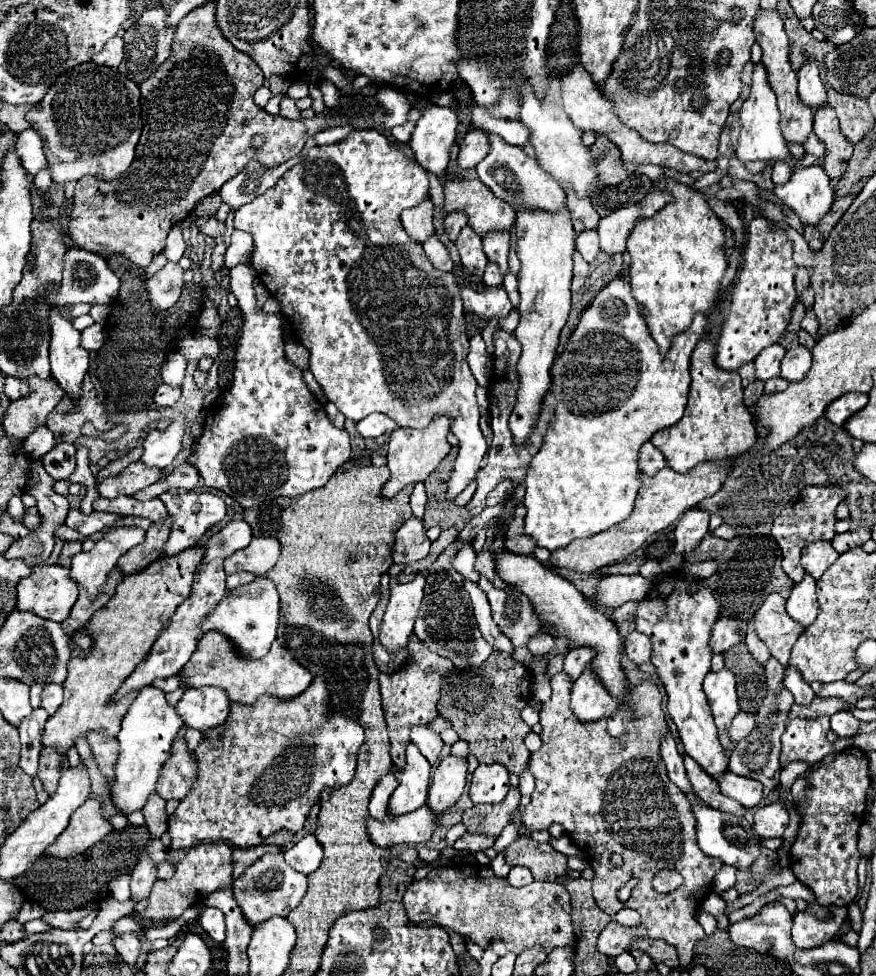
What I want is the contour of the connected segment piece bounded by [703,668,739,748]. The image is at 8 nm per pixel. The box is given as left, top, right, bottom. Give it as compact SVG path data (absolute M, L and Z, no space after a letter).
M727 668L719 672L709 672L703 682L703 692L707 694L711 712L715 716L715 724L719 728L719 740L723 748L729 748L733 742L725 736L725 730L733 714L739 712L737 692L735 692L735 674Z

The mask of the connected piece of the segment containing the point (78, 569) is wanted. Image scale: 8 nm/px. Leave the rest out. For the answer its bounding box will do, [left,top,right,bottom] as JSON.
[71,526,145,600]

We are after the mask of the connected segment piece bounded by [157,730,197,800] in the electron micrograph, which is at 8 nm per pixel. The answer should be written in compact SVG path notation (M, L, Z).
M181 730L181 738L177 738L177 746L173 746L173 754L159 774L157 794L163 800L181 800L189 792L189 786L193 784L195 776L195 756L187 750L185 730Z

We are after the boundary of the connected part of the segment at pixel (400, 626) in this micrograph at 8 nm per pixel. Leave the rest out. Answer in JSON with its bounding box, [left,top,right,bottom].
[379,528,459,650]

